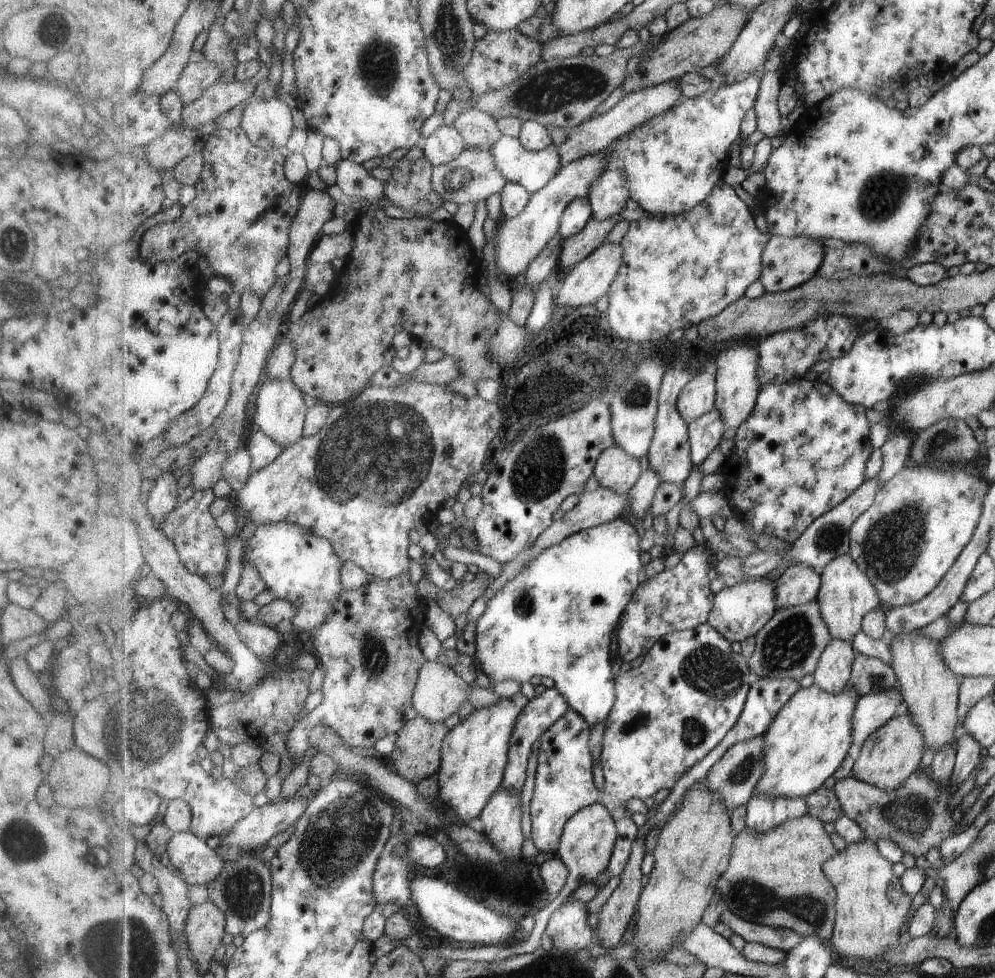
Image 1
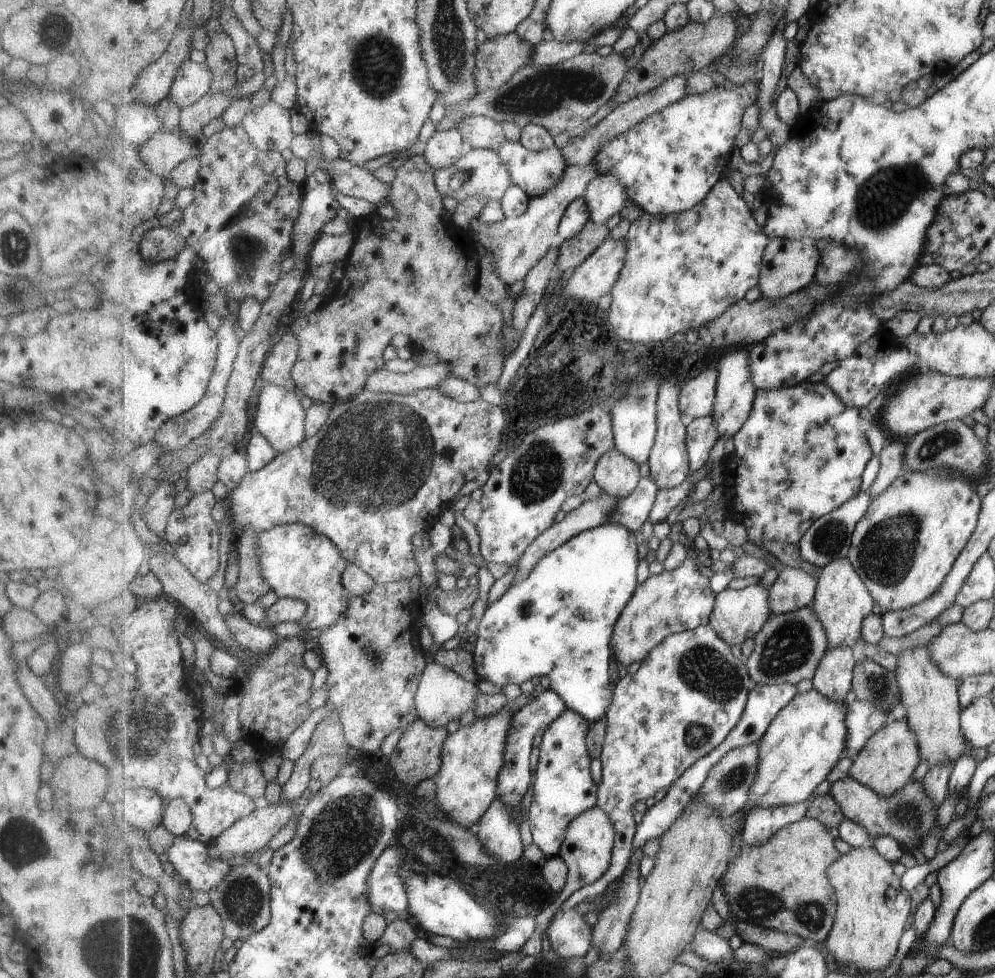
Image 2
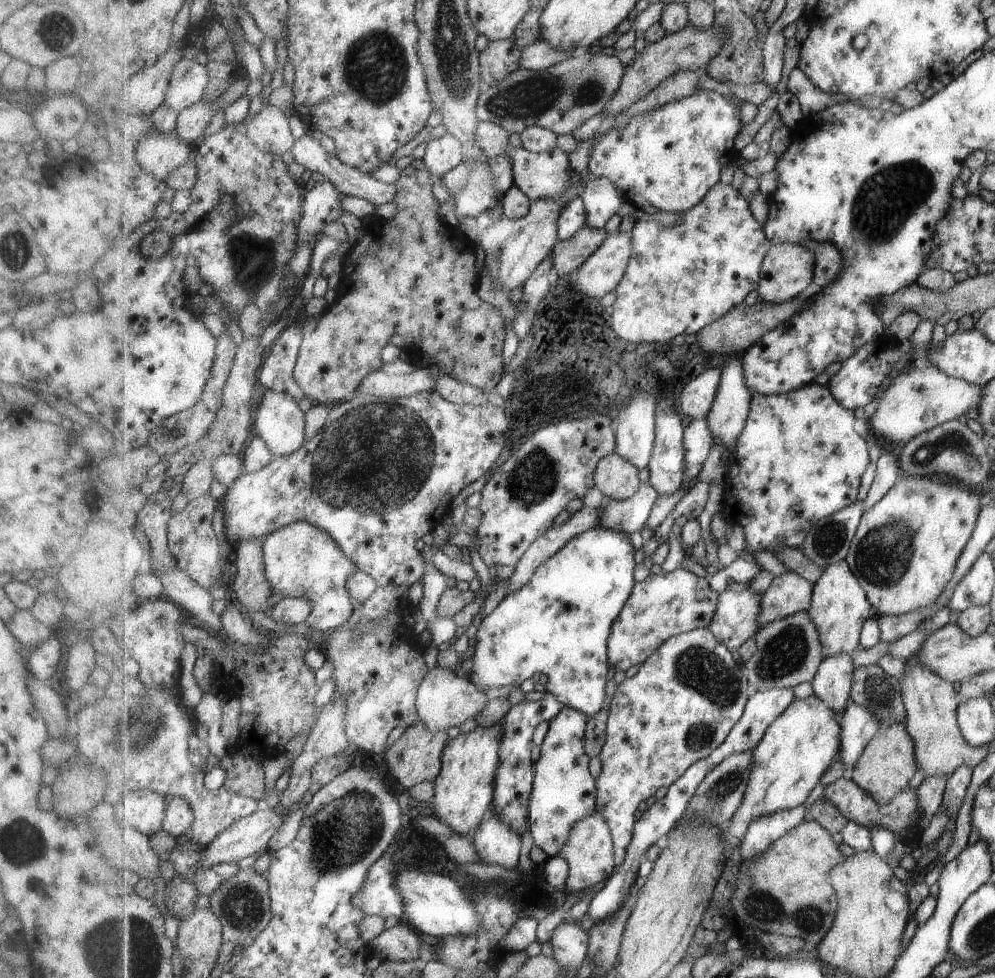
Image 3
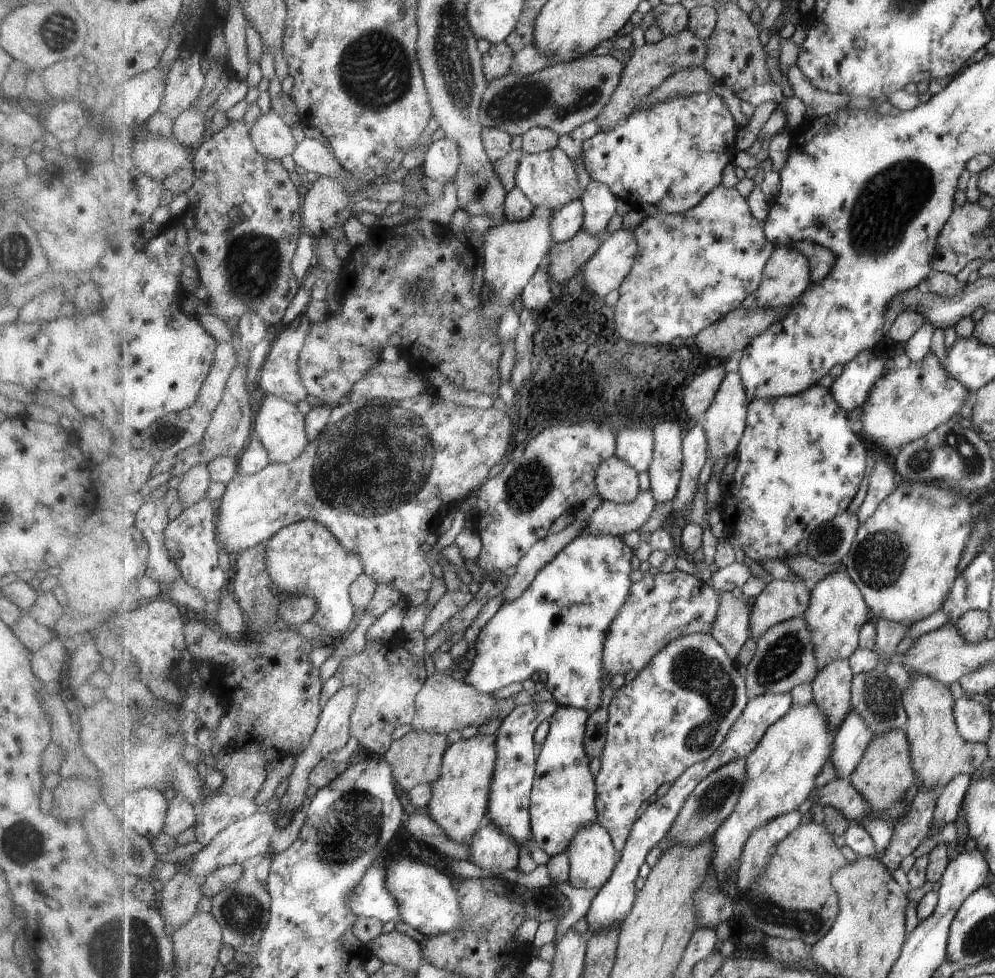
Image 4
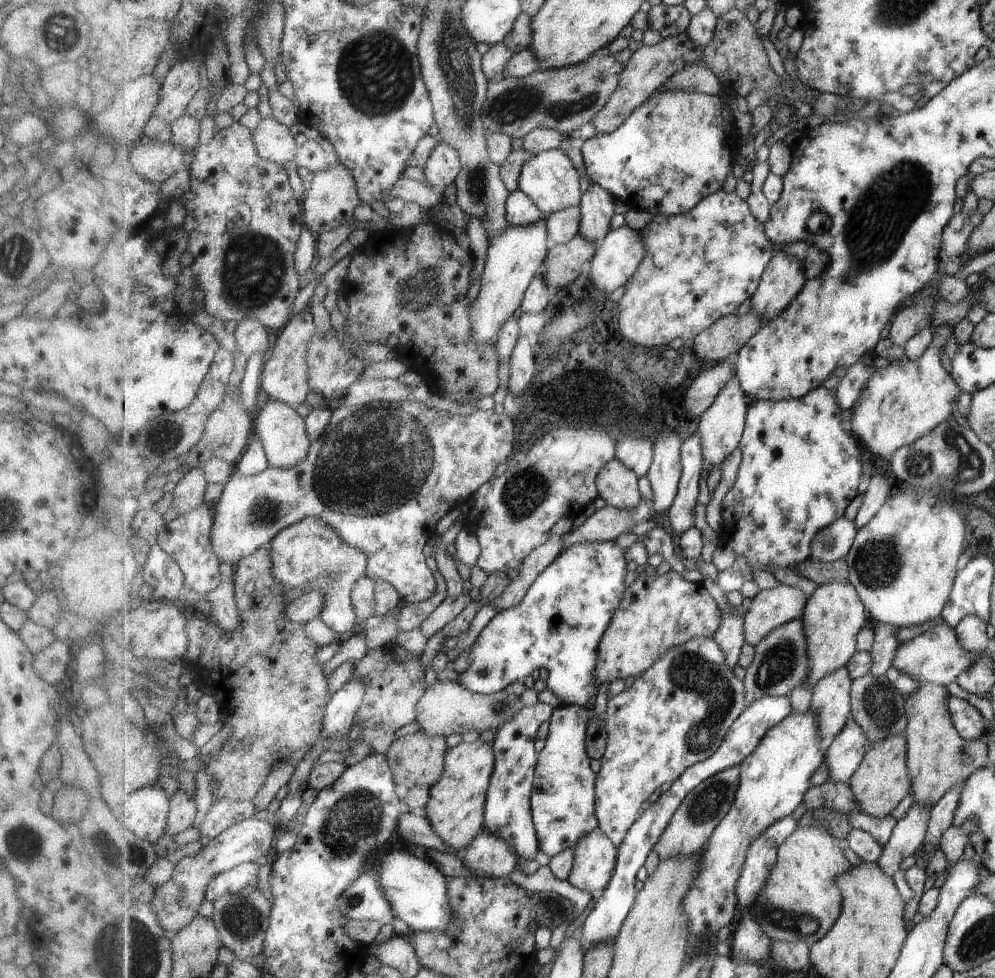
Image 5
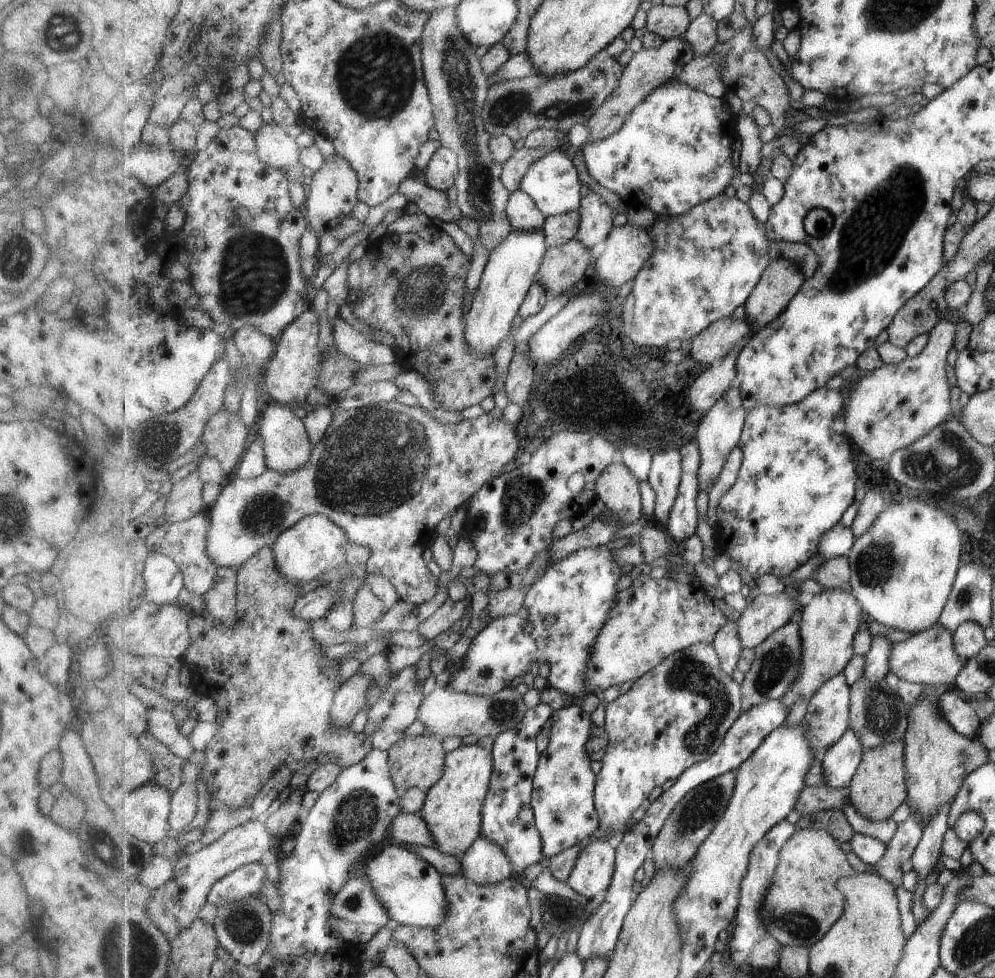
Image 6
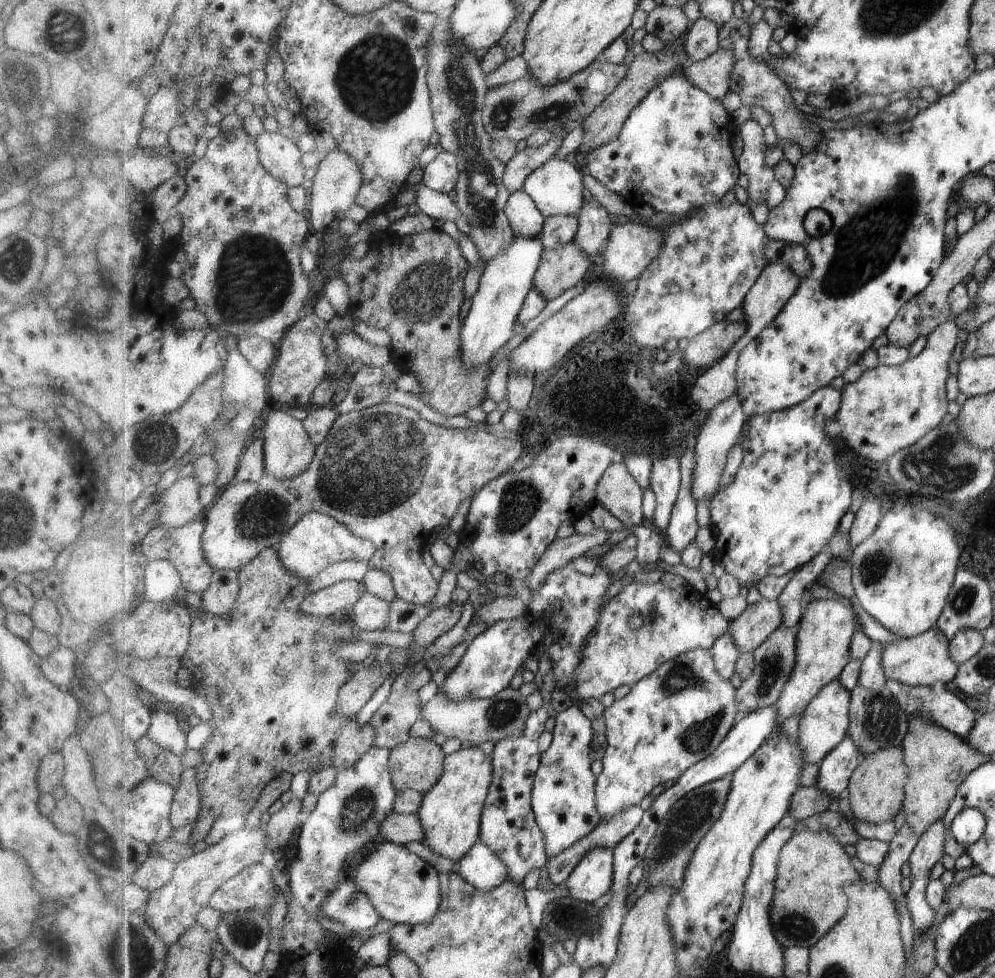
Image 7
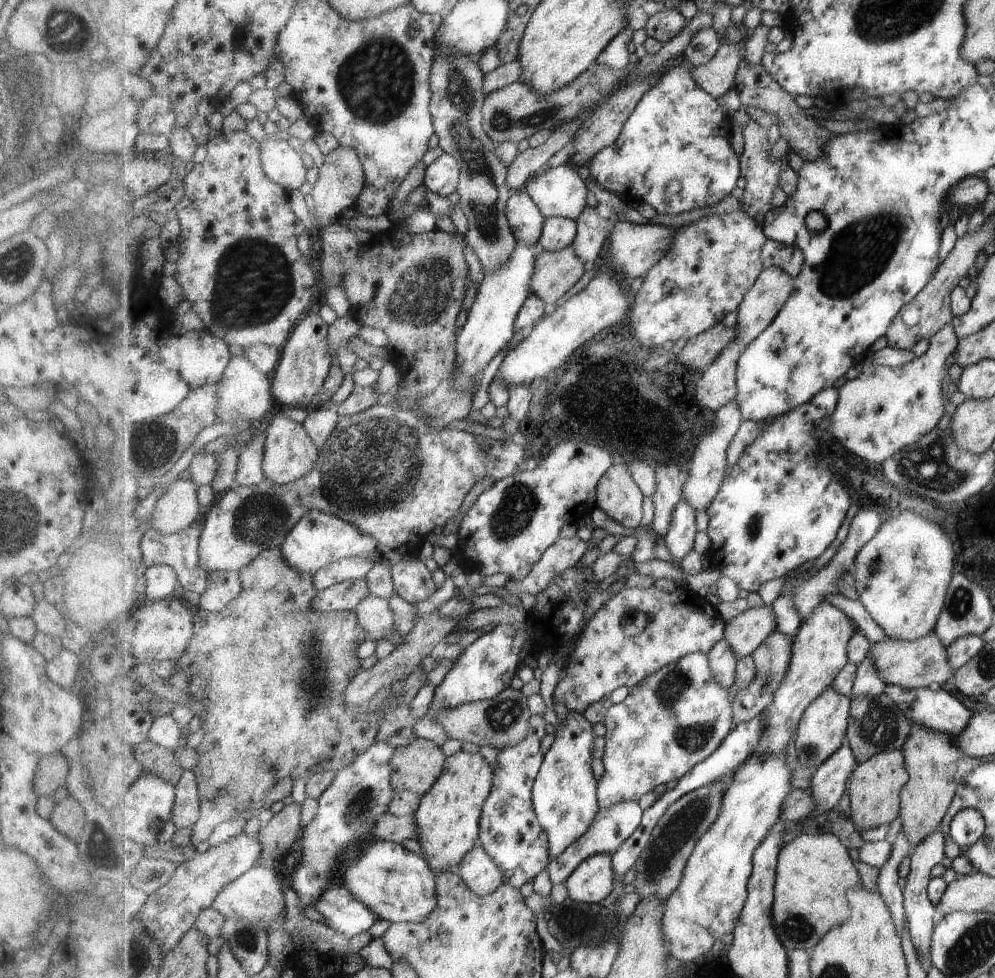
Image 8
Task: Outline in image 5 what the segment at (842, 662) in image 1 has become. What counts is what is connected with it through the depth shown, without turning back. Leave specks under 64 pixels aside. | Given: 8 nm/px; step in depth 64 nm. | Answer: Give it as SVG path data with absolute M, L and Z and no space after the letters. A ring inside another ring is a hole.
M847 667L827 674L813 688L810 711L819 724L819 734L826 744L837 738L852 717L852 682Z

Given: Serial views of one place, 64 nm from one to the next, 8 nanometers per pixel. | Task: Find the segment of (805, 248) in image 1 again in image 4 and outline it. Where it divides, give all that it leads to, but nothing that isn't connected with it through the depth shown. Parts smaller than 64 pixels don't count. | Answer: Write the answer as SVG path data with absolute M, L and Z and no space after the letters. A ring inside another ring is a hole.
M776 247L767 262L760 288L758 306L765 310L792 307L812 284L809 258L791 247Z

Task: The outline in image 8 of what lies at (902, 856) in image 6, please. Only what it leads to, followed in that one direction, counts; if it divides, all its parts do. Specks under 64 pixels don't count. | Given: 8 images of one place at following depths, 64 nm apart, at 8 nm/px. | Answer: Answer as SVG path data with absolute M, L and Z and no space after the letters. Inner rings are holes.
M900 830L896 836L896 842L893 844L893 854L891 854L889 862L886 862L885 866L880 868L878 893L885 898L889 910L893 914L899 936L907 929L904 888L899 886L901 877L899 866L913 851L913 844L911 844L909 836Z

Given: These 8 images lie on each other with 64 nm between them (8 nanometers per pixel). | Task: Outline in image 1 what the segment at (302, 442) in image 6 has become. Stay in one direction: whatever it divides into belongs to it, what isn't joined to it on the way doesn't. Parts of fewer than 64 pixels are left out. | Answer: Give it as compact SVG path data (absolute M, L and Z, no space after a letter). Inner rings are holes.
M277 378L265 379L261 388L258 390L256 398L256 413L253 420L258 428L269 438L277 440L284 449L297 444L304 437L306 417L308 416L308 407L305 404L305 394L300 386L297 386L293 379L289 382L277 380Z

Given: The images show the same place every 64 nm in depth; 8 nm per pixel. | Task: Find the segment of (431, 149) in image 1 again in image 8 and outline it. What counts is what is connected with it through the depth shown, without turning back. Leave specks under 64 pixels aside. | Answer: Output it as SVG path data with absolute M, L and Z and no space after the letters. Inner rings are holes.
M443 153L426 168L424 179L426 189L443 197L453 194L459 181L460 167L451 154Z

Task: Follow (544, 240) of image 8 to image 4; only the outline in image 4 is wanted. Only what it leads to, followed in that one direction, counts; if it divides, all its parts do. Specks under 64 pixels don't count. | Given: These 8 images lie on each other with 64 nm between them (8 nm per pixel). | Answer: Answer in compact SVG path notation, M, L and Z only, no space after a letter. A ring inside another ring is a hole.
M581 199L571 202L553 214L552 229L553 240L556 243L564 243L575 238L583 229L585 209Z

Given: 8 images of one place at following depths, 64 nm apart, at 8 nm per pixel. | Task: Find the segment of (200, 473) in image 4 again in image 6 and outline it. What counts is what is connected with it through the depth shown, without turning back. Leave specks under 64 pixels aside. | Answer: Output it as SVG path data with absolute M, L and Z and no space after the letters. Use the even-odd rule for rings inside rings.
M198 470L173 484L166 501L166 522L185 522L207 510L203 500L205 485Z

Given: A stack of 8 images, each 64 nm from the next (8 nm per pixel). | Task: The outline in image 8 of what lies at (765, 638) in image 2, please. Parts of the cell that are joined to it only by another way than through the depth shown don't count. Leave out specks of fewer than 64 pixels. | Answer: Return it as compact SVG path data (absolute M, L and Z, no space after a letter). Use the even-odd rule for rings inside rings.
M777 630L772 632L767 637L766 642L763 642L752 654L757 676L755 676L755 680L749 684L747 690L741 690L734 698L733 720L735 720L735 726L733 726L733 730L735 730L739 724L751 722L753 718L757 718L758 715L763 713L767 706L771 706L771 702L773 702L773 698L775 698L775 692L779 690L781 682L783 682L787 676L787 671L791 664L791 656L793 654L793 642L794 640L791 640L789 636Z

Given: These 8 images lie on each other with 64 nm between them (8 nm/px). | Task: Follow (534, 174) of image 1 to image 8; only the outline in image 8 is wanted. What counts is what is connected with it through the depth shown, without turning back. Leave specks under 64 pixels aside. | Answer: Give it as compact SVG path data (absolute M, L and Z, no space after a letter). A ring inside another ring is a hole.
M571 164L551 167L544 174L537 175L526 185L526 191L546 217L564 217L575 221L584 213L584 209L592 202L591 193L585 182L585 172Z

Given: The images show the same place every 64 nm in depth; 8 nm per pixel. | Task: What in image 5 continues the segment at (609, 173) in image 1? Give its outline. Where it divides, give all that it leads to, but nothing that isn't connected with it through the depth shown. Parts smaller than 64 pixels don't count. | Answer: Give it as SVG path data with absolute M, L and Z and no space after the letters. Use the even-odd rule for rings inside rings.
M591 183L589 190L584 192L580 209L582 212L580 235L589 242L600 245L611 232L611 220L615 212L614 195L597 183Z

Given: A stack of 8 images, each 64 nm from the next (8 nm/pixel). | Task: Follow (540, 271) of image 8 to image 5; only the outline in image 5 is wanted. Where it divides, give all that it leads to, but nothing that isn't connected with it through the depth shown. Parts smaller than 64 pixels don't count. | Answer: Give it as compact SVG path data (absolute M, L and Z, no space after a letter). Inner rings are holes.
M580 234L567 244L552 244L542 271L545 282L554 292L571 286L579 274L588 268L598 249L598 244L589 242Z

